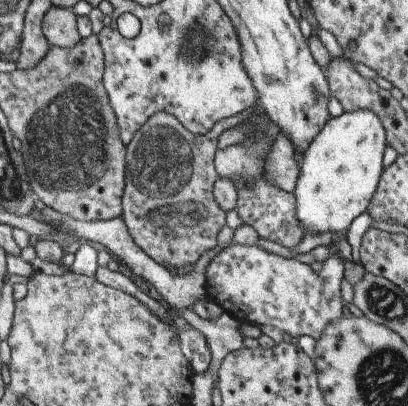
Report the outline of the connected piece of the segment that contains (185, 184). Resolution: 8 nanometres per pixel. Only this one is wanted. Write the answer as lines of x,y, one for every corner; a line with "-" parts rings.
257,97
253,105
244,111
240,111
233,117
228,117
218,121
212,130
209,130
205,135
195,135
188,132
181,123
179,123
170,113
165,111
158,111
154,113
141,127
137,130
134,138
126,145
126,173
125,173
125,184
124,194
122,197
122,220
128,228
128,232
131,234
131,239
151,258
154,262
161,264
163,267
168,269
176,269
179,271
188,265
195,265
198,260
209,250
215,248
218,245
217,236
219,231
226,226
226,212
223,211
215,201
213,190
214,183
217,181
218,173
214,168
214,155
218,150
218,139
219,136
225,131
240,123
243,123
252,113
254,113
258,107
262,108
261,101

